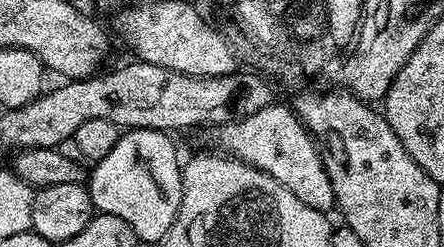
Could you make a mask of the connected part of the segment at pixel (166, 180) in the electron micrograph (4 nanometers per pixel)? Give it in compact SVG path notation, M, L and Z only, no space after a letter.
M159 129L121 132L114 151L91 166L86 188L92 196L93 210L118 215L118 219L133 227L151 221L171 223L182 203L184 178L181 158L176 158L176 149L168 137L171 136Z

